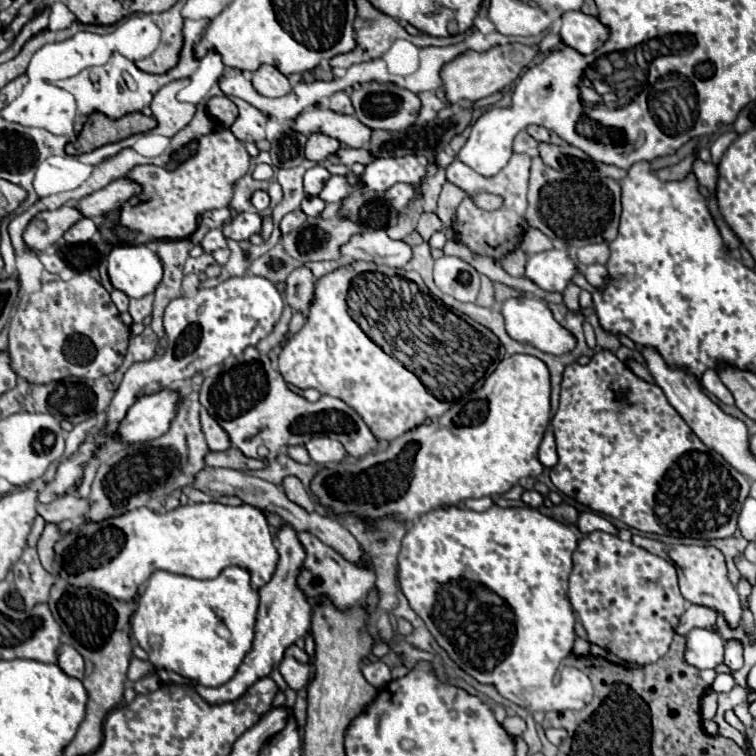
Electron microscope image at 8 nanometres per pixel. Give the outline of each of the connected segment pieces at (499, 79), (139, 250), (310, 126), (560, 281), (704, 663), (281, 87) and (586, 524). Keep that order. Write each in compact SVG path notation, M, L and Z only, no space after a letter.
M505 44L505 46L495 46L489 52L465 52L463 56L457 56L451 60L451 64L443 66L443 86L447 92L447 102L457 104L459 100L481 100L487 98L507 86L511 86L521 68L525 68L535 56L539 54L539 46L525 46L525 44Z
M117 246L109 254L111 284L131 298L143 298L161 284L163 262L149 246Z
M313 108L309 112L303 112L299 120L295 120L295 128L305 136L313 132L323 132L337 138L341 144L347 144L349 148L367 146L373 134L373 130L361 124L357 118L331 112L329 108Z
M545 250L531 254L525 266L525 276L533 280L539 288L549 292L563 292L577 274L575 256L565 250Z
M693 628L687 634L685 662L705 670L723 662L723 640L711 628Z
M263 64L259 70L255 70L251 82L255 90L267 98L281 98L291 92L291 84L287 76L283 76L275 66L269 64Z
M583 512L577 520L577 528L583 532L583 534L589 534L589 532L595 532L595 530L601 530L601 532L609 532L613 536L619 534L619 530L607 520L603 518L601 514L595 514L595 512Z

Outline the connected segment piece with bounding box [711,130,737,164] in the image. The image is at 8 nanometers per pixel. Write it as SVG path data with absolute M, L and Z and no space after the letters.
M727 130L723 132L711 146L711 156L713 156L713 164L719 164L721 156L725 154L725 150L731 146L731 142L737 138L737 132L735 130Z

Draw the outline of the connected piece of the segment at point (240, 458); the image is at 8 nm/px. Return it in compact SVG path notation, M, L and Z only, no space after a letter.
M231 446L229 450L223 452L209 452L205 456L205 464L213 468L233 468L233 470L259 470L265 466L265 460L251 460L239 452L239 448Z

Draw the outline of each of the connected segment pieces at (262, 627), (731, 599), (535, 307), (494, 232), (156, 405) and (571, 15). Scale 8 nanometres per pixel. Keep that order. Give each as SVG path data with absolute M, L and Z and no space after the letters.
M289 522L281 524L281 528L275 532L275 546L279 550L279 564L277 564L277 570L275 570L273 578L269 580L269 584L265 584L259 590L257 632L255 632L255 642L253 642L251 652L245 656L245 660L241 662L237 674L229 682L221 684L217 688L195 686L195 690L211 704L237 700L255 680L259 680L263 676L269 676L269 672L281 662L285 648L295 644L297 638L305 636L309 626L311 626L311 602L297 584L297 578L303 570L303 562L305 562L307 552L303 548L301 540L297 538L297 530L293 528L293 524L289 524Z
M639 534L633 536L633 544L673 562L673 566L677 568L677 574L679 574L679 588L681 588L681 594L685 600L689 600L693 604L703 604L703 606L715 608L719 614L725 616L725 620L731 626L737 626L737 622L741 618L739 594L735 592L735 586L729 582L725 556L721 550L717 550L715 546L687 546L687 544L673 546L673 544L665 544L661 540L639 536Z
M521 296L521 298L509 298L503 302L503 308L501 308L501 314L505 318L505 330L507 334L521 342L521 344L531 344L543 352L549 352L549 354L567 354L571 352L575 346L577 346L577 338L567 330L563 328L551 308L547 306L545 300L539 300L539 298L529 298L529 296Z
M513 154L509 164L495 178L477 178L477 174L463 164L461 160L453 160L447 166L447 180L467 192L499 192L505 202L495 212L485 212L477 208L471 200L463 200L457 208L457 216L453 222L455 236L461 244L465 244L477 256L489 256L493 260L505 258L511 250L519 246L521 234L525 230L525 210L527 210L527 182L529 182L529 166L531 158L527 154Z
M163 388L159 392L141 396L119 424L117 432L123 444L153 440L171 428L179 408L179 390Z
M581 10L565 12L561 38L567 46L579 50L581 54L591 54L609 40L609 28L601 24L599 18L583 14Z

